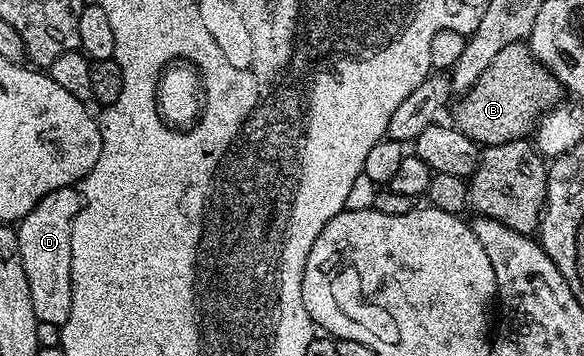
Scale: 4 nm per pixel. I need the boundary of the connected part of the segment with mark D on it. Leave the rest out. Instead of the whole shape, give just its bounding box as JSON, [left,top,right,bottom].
[16,188,82,327]

